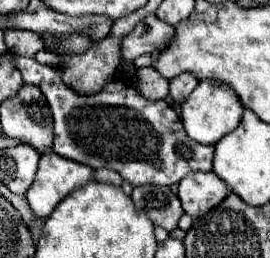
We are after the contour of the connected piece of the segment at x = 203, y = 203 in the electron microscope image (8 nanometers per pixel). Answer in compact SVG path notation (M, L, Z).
M197 171L179 183L179 199L185 213L201 217L227 197L227 185L213 171Z

